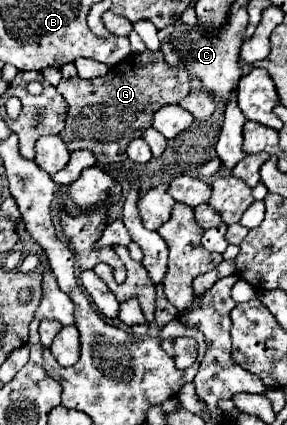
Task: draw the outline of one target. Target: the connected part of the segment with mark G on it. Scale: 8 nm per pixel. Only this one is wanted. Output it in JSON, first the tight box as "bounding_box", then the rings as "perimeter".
{"bounding_box":[56,50,190,166],"perimeter":[[[144,50],[142,54],[132,54],[122,60],[102,78],[62,78],[56,90],[68,102],[66,126],[60,132],[68,150],[90,150],[94,152],[98,166],[110,166],[128,158],[126,146],[150,128],[154,110],[162,104],[178,104],[184,96],[188,96],[190,74],[180,68],[166,66],[162,52]]]}

